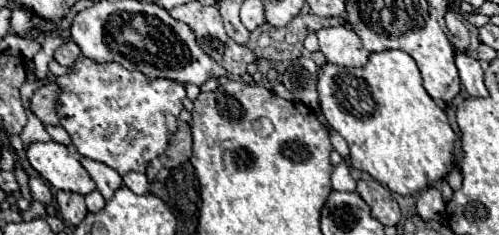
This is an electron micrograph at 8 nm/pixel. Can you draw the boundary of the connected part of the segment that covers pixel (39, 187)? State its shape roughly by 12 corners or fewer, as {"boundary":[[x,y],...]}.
{"boundary":[[29,175],[33,199],[51,203],[51,191],[39,175]]}

